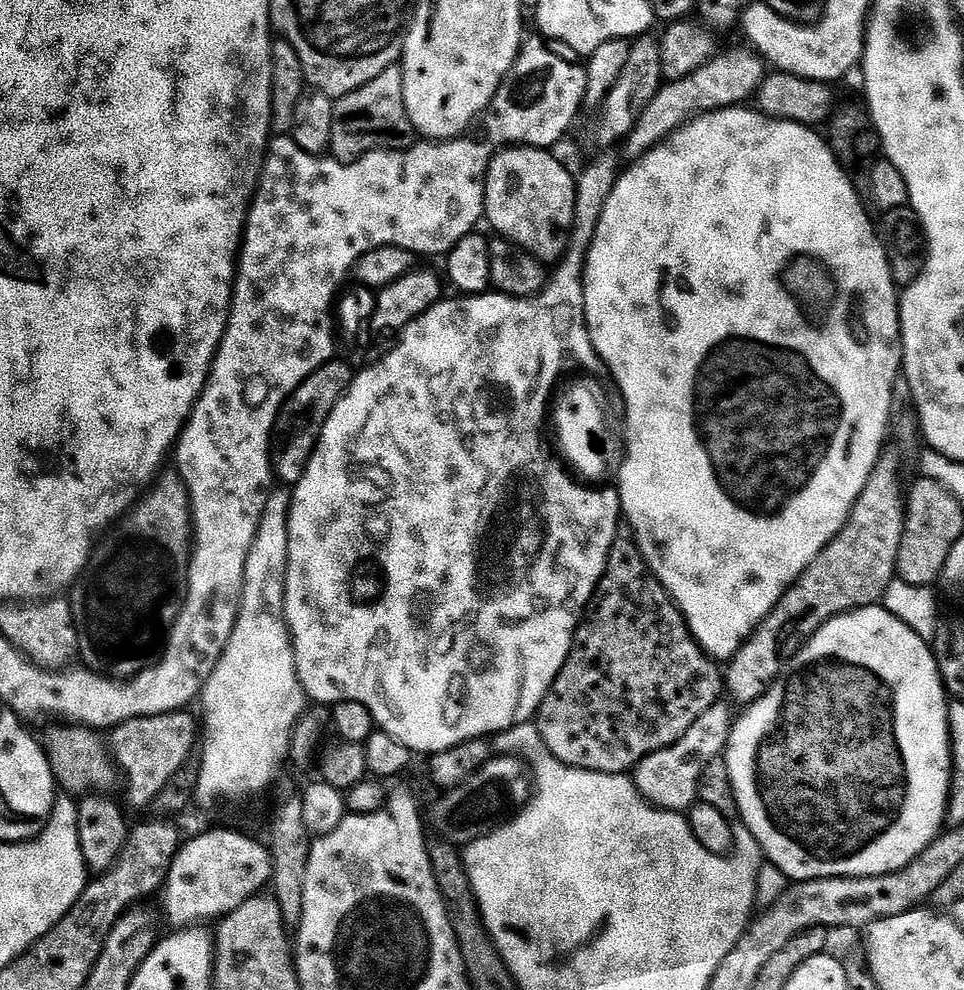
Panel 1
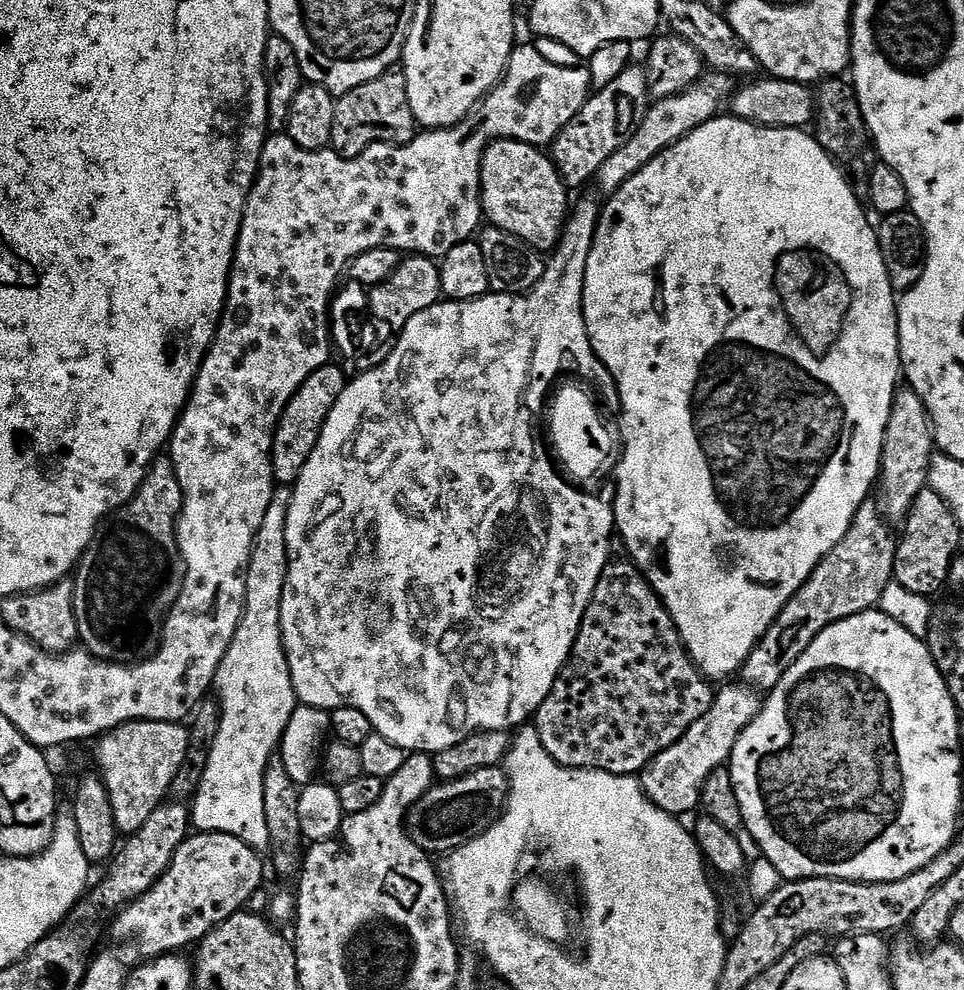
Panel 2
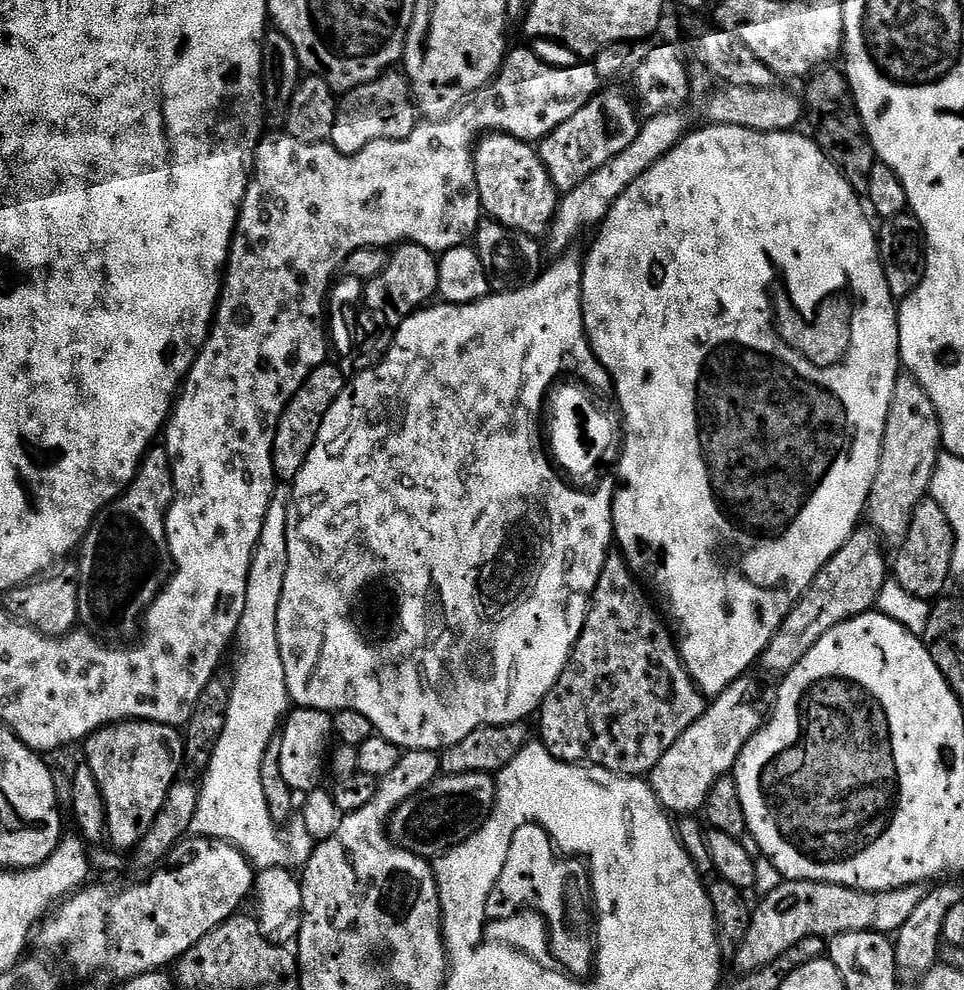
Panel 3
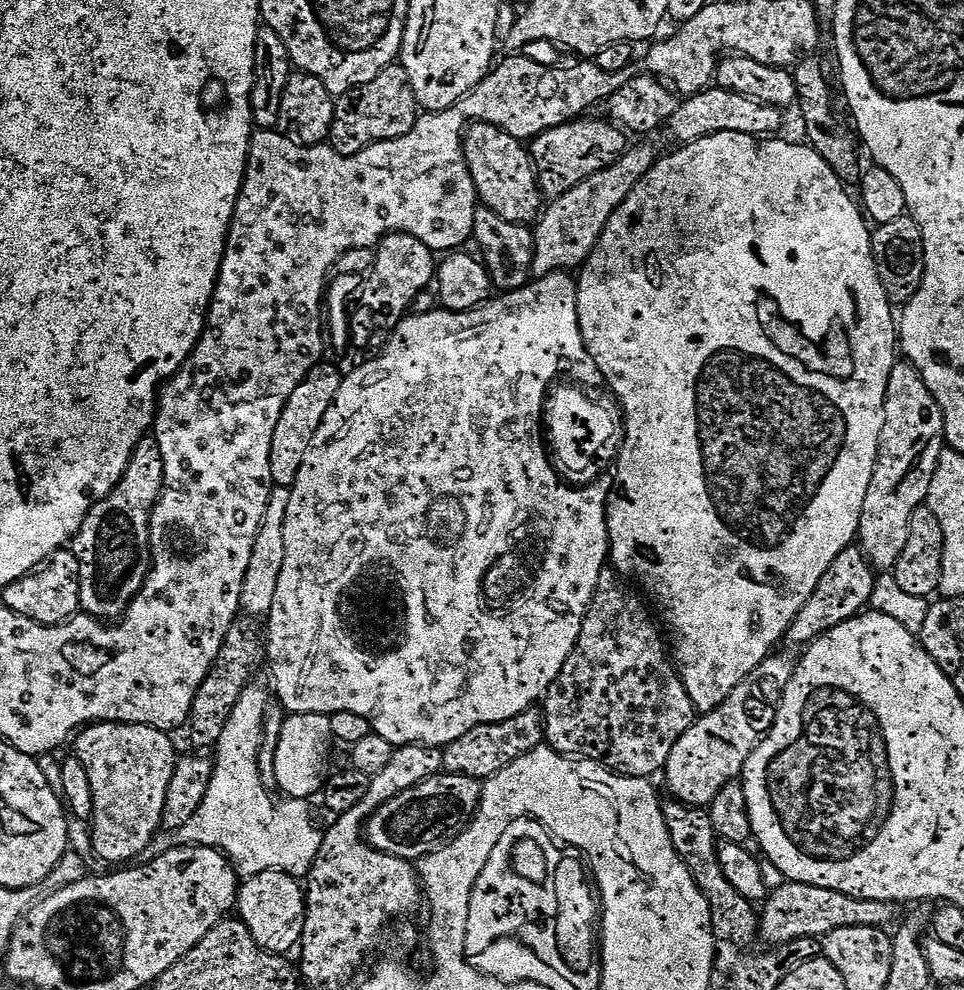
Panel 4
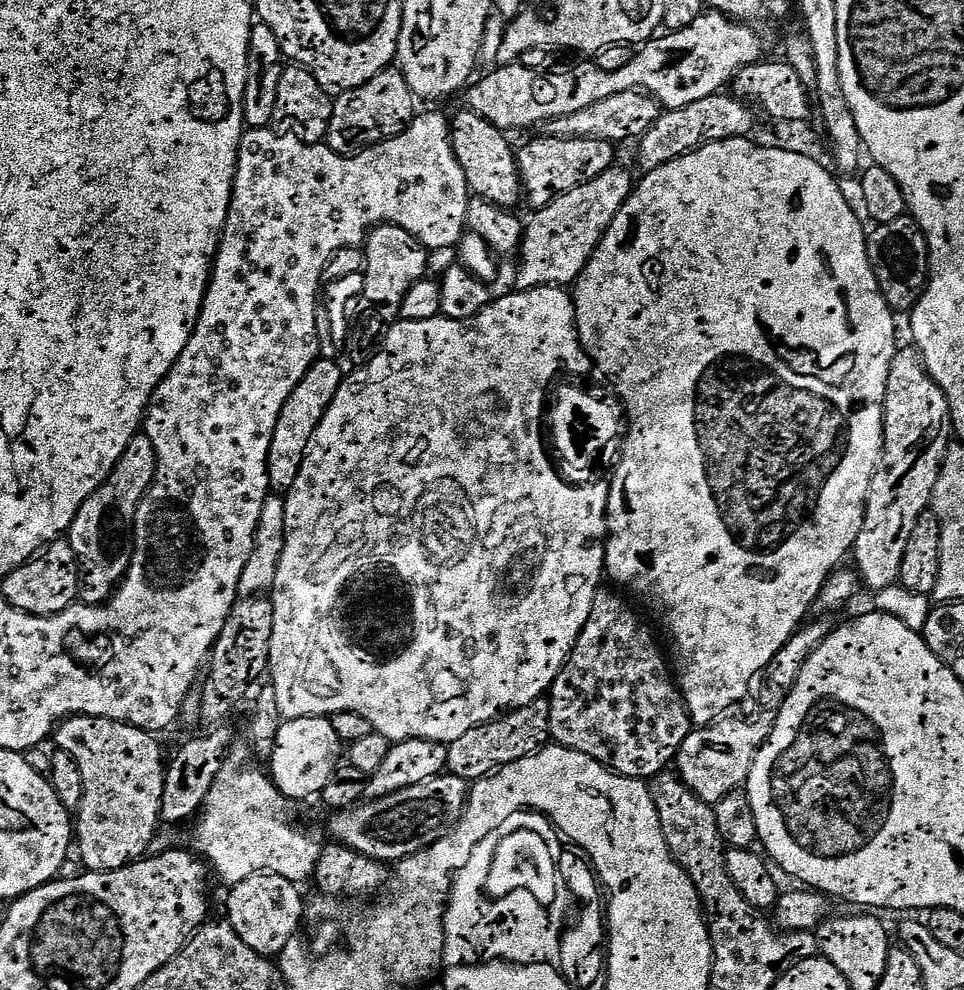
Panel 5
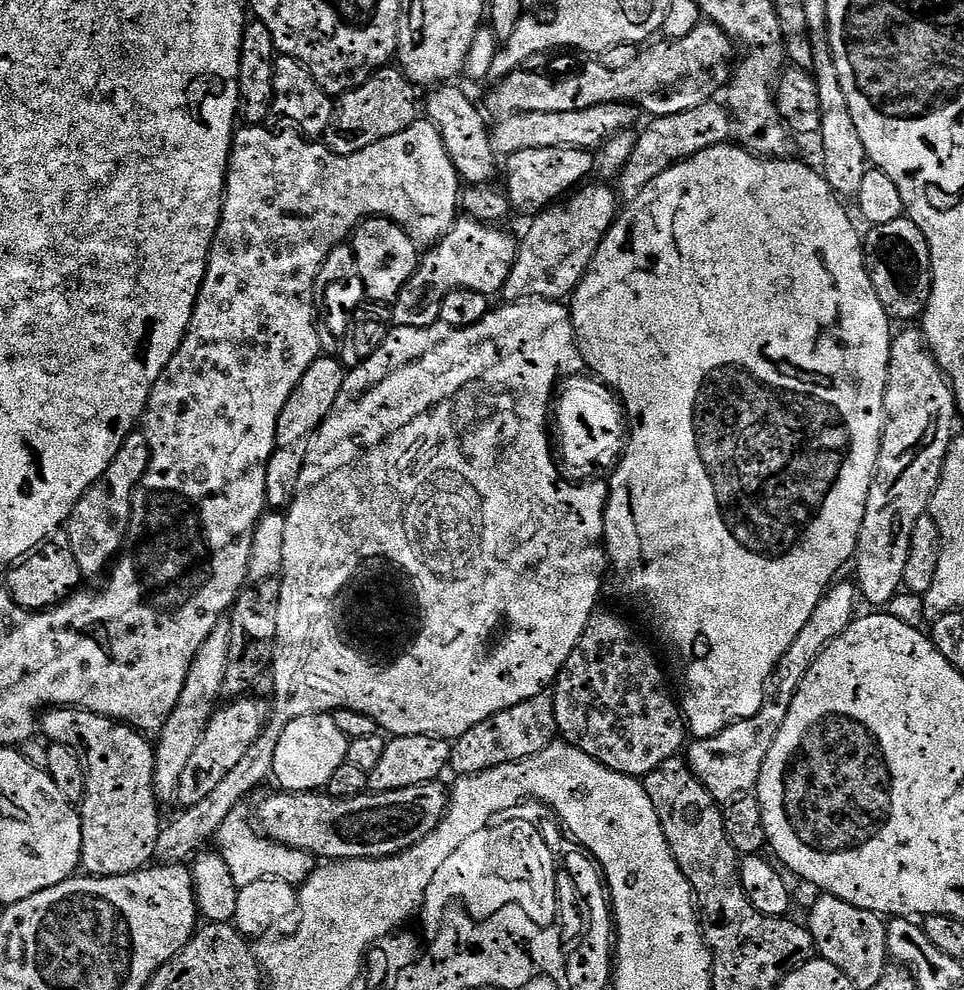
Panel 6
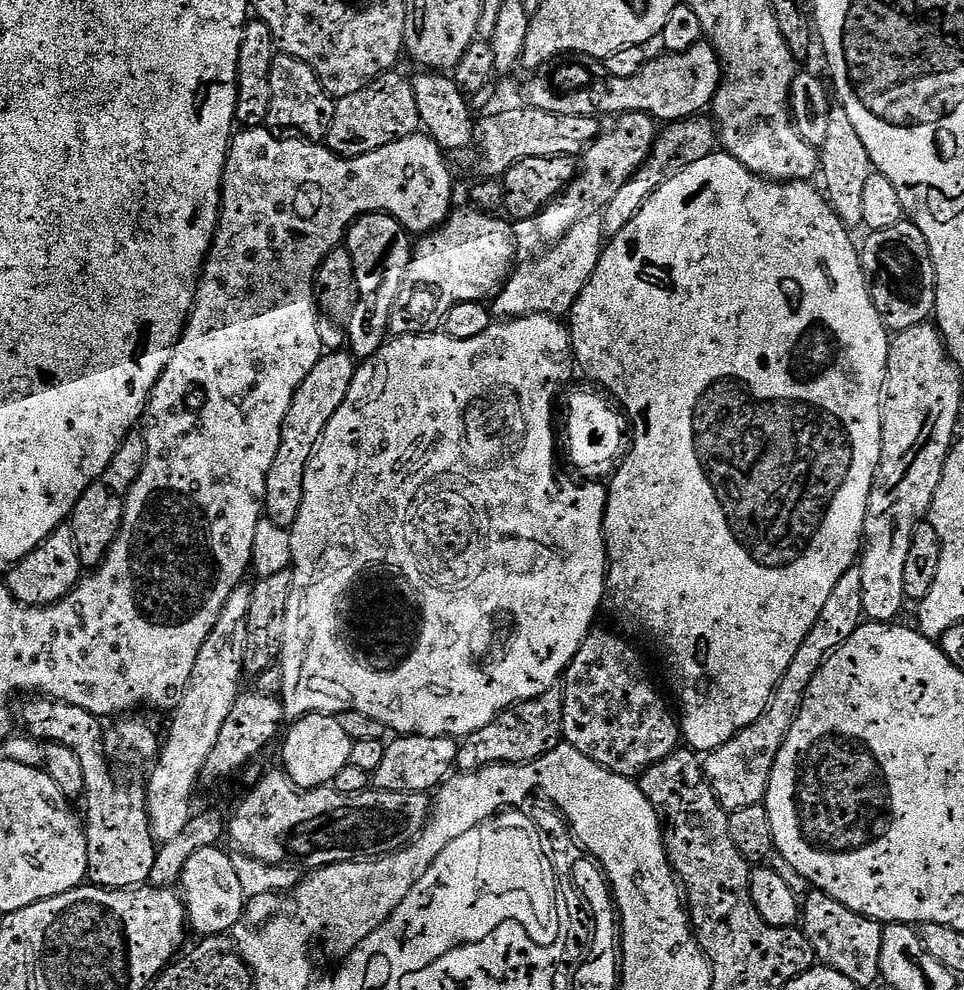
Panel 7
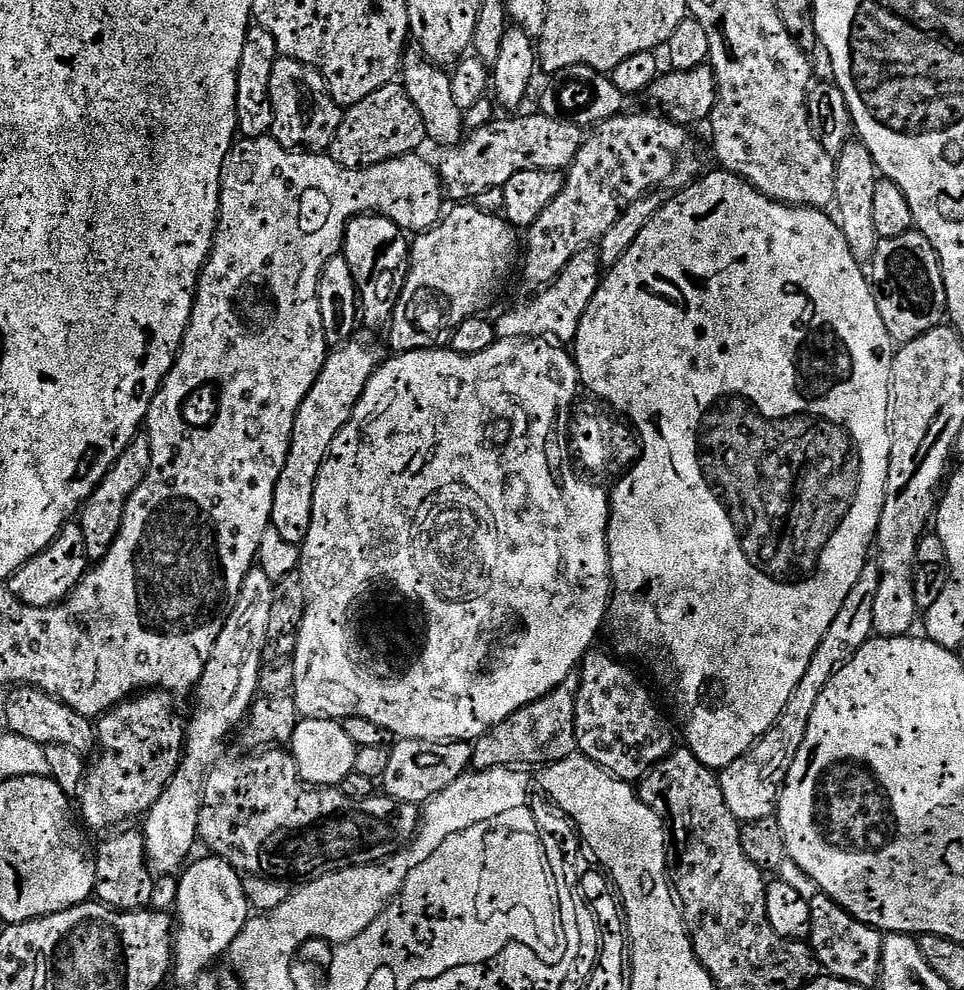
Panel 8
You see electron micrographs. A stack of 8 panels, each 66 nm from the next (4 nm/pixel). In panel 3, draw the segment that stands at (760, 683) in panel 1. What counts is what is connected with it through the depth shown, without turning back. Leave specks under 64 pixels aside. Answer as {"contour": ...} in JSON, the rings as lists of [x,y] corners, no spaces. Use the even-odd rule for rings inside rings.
{"contour":[[[857,527],[842,546],[842,550],[838,550],[834,554],[834,558],[830,558],[830,562],[826,562],[826,566],[814,578],[814,582],[808,587],[804,597],[790,610],[790,614],[786,614],[782,626],[778,626],[774,638],[760,655],[759,667],[764,667],[770,675],[776,676],[775,678],[783,677],[794,666],[798,666],[798,662],[802,662],[804,655],[816,645],[818,638],[822,638],[822,634],[826,634],[834,626],[841,624],[843,620],[852,620],[864,612],[873,611],[878,594],[882,590],[885,580],[890,576],[890,564],[889,561],[888,564],[884,561],[883,547],[885,548],[885,545],[882,543],[881,537],[871,527]]]}

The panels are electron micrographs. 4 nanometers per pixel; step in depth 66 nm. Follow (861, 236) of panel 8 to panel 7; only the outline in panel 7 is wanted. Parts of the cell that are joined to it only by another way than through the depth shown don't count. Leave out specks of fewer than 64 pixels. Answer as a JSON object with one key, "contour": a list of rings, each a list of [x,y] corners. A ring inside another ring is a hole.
{"contour":[[[840,104],[833,105],[830,114],[830,127],[827,130],[826,142],[820,146],[820,176],[824,178],[826,195],[829,203],[839,215],[841,221],[850,228],[861,227],[864,222],[863,191],[874,171],[869,151],[858,135],[848,112],[848,108]]]}

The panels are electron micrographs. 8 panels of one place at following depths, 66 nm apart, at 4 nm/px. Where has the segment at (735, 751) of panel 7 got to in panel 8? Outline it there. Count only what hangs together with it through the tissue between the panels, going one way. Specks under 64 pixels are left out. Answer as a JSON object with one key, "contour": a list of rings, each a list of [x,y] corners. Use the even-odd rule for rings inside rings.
{"contour":[[[870,558],[863,566],[858,582],[851,588],[851,592],[847,594],[846,600],[835,614],[834,620],[825,630],[823,640],[810,658],[803,678],[793,688],[780,717],[744,753],[733,758],[719,771],[717,780],[720,789],[726,804],[731,806],[731,812],[735,814],[737,820],[743,822],[768,817],[775,813],[781,774],[802,744],[809,726],[810,714],[813,713],[821,690],[828,684],[836,668],[848,661],[873,633],[874,597],[881,579],[879,561]]]}

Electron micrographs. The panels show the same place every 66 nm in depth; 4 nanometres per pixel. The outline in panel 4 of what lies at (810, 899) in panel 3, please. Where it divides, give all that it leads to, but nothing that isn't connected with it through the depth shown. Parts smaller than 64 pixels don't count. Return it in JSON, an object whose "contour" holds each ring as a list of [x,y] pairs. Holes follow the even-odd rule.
{"contour":[[[781,883],[781,888],[768,898],[762,908],[762,936],[772,946],[788,946],[793,940],[808,937],[823,938],[828,933],[846,926],[870,926],[884,928],[895,918],[897,905],[877,900],[859,900],[838,890],[826,890],[822,886]]]}

